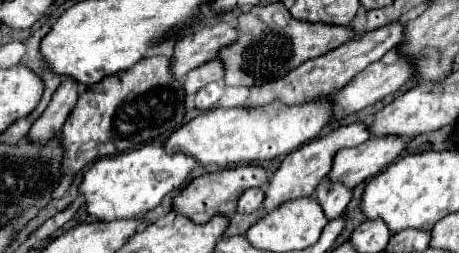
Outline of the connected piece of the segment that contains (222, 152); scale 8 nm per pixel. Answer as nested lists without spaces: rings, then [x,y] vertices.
[[[315,99],[305,105],[285,107],[273,103],[259,109],[215,109],[201,113],[199,117],[177,129],[165,143],[163,149],[169,155],[183,153],[191,155],[203,167],[235,167],[257,161],[275,159],[301,147],[303,143],[319,137],[321,129],[331,123],[331,107],[327,99]]]

